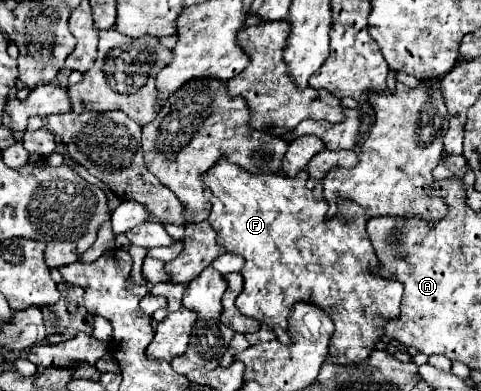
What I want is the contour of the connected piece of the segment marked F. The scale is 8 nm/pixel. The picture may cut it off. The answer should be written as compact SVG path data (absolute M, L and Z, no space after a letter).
M222 157L220 163L204 175L204 183L212 191L212 211L208 221L216 229L217 243L228 249L228 253L242 255L246 261L240 271L242 277L246 277L244 289L236 299L240 313L258 321L262 315L262 321L274 327L280 343L292 343L288 335L288 315L292 305L302 301L314 303L332 317L335 325L329 348L330 357L334 357L332 363L356 365L366 361L384 335L384 323L400 317L402 285L370 273L370 265L378 261L366 235L368 219L362 215L362 207L342 199L338 215L326 219L328 203L326 199L318 201L312 191L306 189L306 171L300 171L294 179L284 175L250 175L242 171L242 167L228 163L226 157Z

